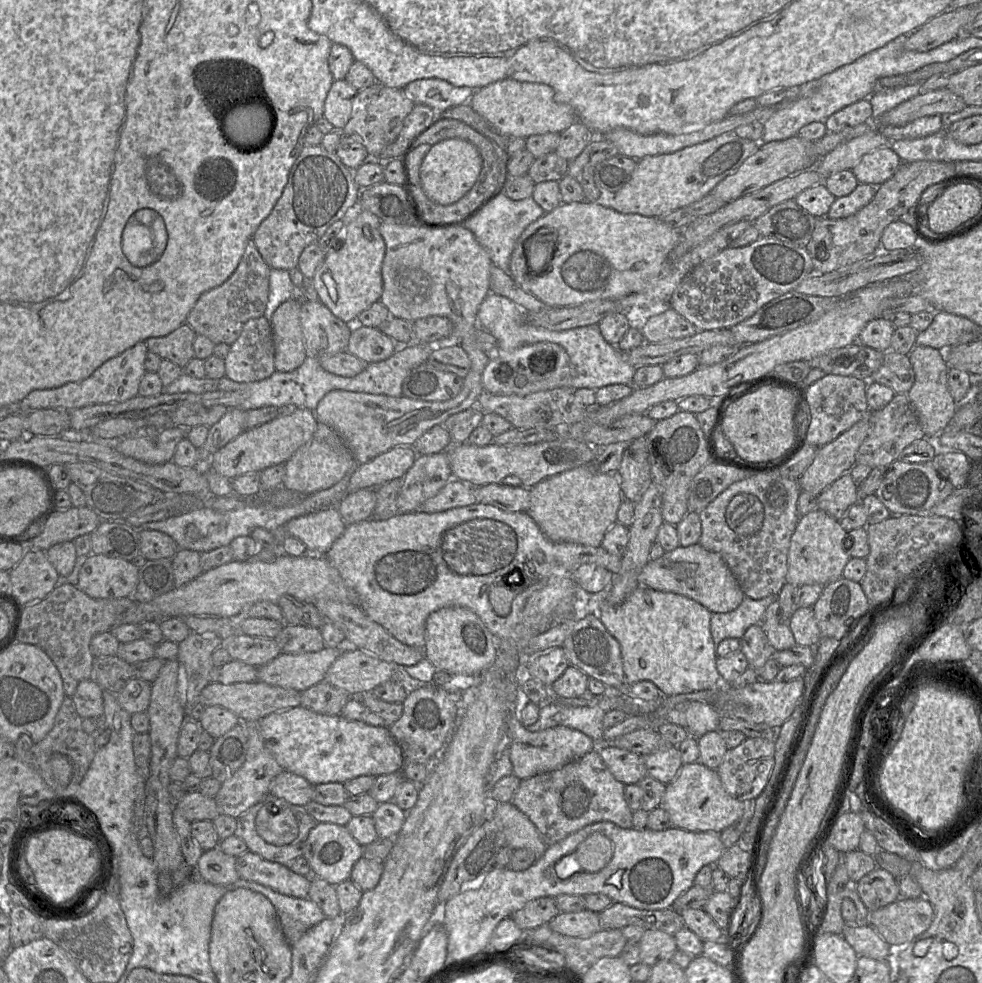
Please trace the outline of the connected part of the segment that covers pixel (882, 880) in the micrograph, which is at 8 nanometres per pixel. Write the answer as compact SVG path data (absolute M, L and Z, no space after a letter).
M878 866L856 883L856 890L870 912L900 898L897 879Z

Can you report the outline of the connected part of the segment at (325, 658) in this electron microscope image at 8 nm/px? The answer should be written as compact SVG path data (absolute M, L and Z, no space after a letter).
M323 648L312 653L281 653L258 667L257 680L303 692L324 681L326 673L344 648Z

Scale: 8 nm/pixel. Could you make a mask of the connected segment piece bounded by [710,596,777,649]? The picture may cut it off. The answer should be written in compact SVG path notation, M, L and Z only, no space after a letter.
M745 596L735 610L727 613L711 613L710 632L715 649L722 640L741 639L750 626L762 624L766 609L776 598L777 596L769 596L754 600Z

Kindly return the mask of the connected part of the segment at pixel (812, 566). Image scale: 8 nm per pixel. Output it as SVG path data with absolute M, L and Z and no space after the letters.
M818 508L801 516L790 539L786 583L798 587L814 584L825 586L841 578L851 558L843 548L846 535L839 521Z

